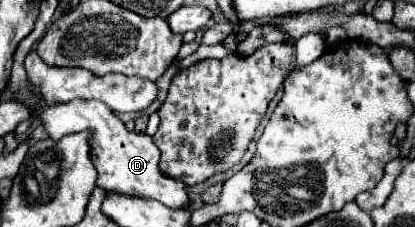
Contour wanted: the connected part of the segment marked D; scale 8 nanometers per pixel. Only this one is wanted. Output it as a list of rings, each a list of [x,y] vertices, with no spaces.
[[[27,82],[27,92],[31,94],[31,98],[23,98],[19,100],[21,104],[25,104],[31,112],[31,116],[37,116],[47,132],[47,136],[51,140],[59,140],[63,134],[69,134],[69,132],[91,132],[93,136],[89,138],[89,146],[91,146],[91,160],[93,160],[93,166],[95,170],[99,172],[97,176],[97,186],[103,188],[103,190],[119,190],[121,194],[135,194],[135,196],[141,196],[141,198],[153,198],[153,200],[159,200],[161,204],[165,206],[171,206],[171,208],[183,208],[187,204],[187,192],[185,192],[185,186],[183,182],[175,182],[173,178],[167,178],[161,174],[159,170],[159,150],[153,142],[151,136],[147,134],[137,134],[137,132],[129,132],[125,128],[125,124],[117,118],[115,112],[111,112],[103,102],[99,100],[71,100],[71,102],[55,102],[55,104],[45,104],[45,100],[33,90],[33,84]]]

